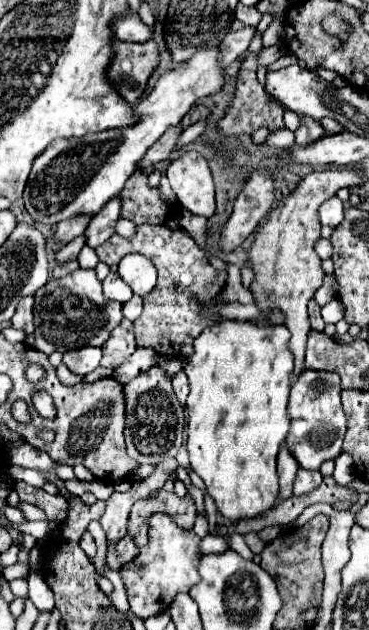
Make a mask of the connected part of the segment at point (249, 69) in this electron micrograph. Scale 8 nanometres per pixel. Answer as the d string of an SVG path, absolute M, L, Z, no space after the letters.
M261 49L255 51L255 53L249 53L239 69L239 75L237 75L237 87L235 87L235 93L233 93L233 99L225 111L225 117L217 123L217 131L221 135L227 135L227 137L239 137L239 135L253 135L257 129L261 127L267 127L269 133L277 131L277 129L283 129L285 123L283 123L283 107L279 103L275 103L263 89L263 85L257 81L257 57L259 57Z

